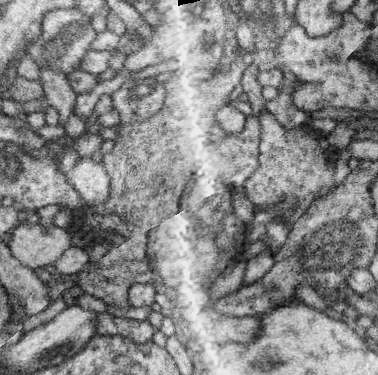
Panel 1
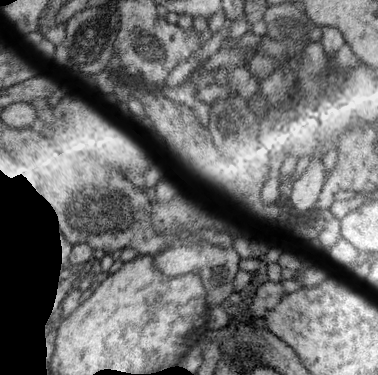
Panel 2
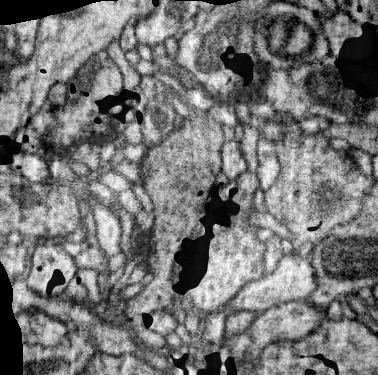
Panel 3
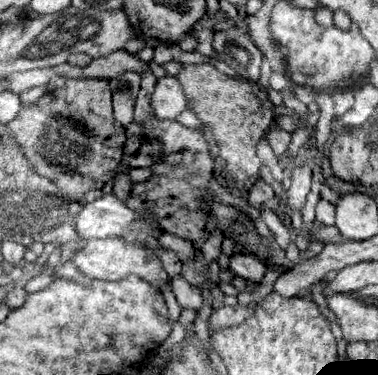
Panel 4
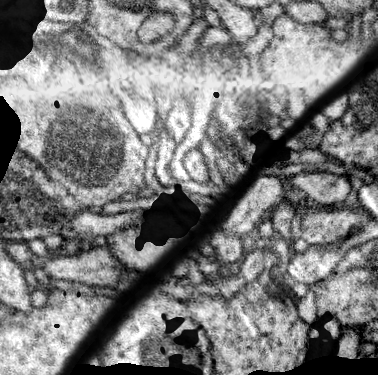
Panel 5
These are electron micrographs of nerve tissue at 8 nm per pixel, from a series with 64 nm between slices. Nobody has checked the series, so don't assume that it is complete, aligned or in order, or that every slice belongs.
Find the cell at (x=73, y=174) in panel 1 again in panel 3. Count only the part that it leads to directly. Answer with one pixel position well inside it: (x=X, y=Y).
(x=108, y=230)

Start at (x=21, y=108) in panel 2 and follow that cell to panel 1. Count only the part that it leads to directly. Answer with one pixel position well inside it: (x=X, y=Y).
(x=369, y=149)

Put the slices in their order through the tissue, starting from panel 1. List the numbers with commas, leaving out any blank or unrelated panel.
1, 2, 3, 4, 5

